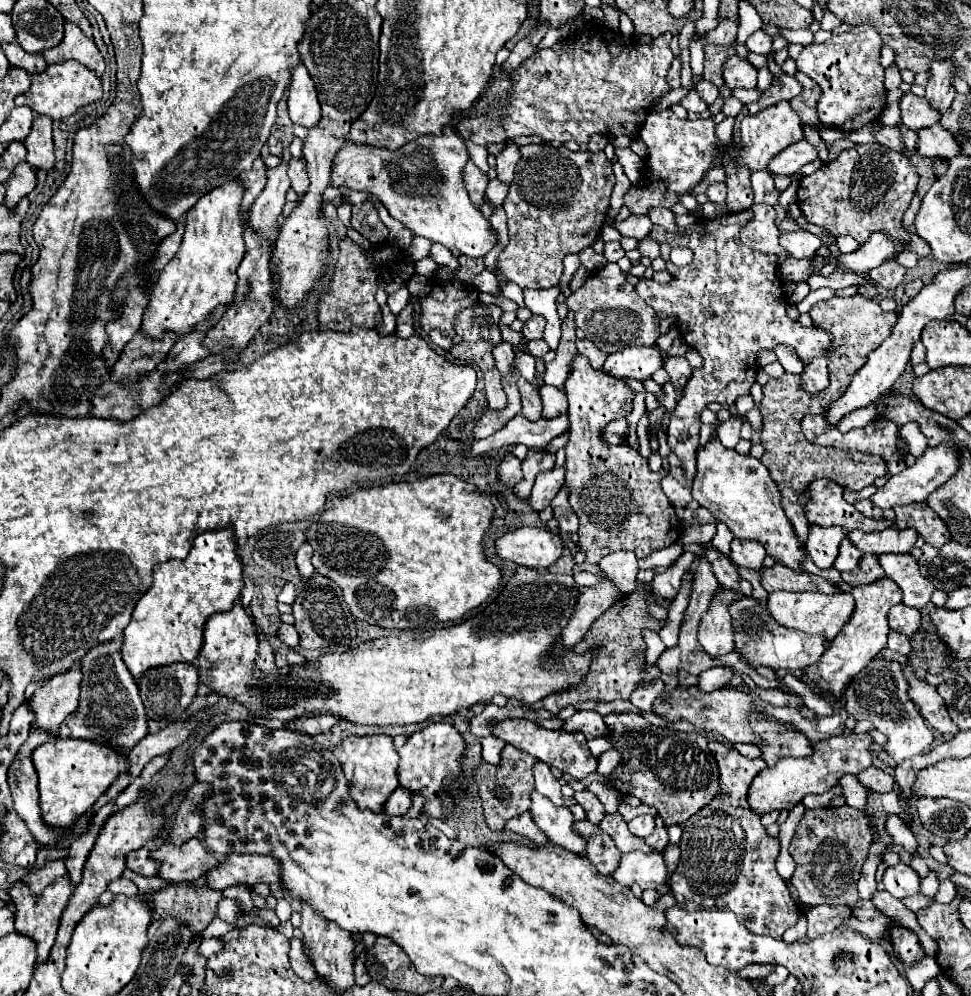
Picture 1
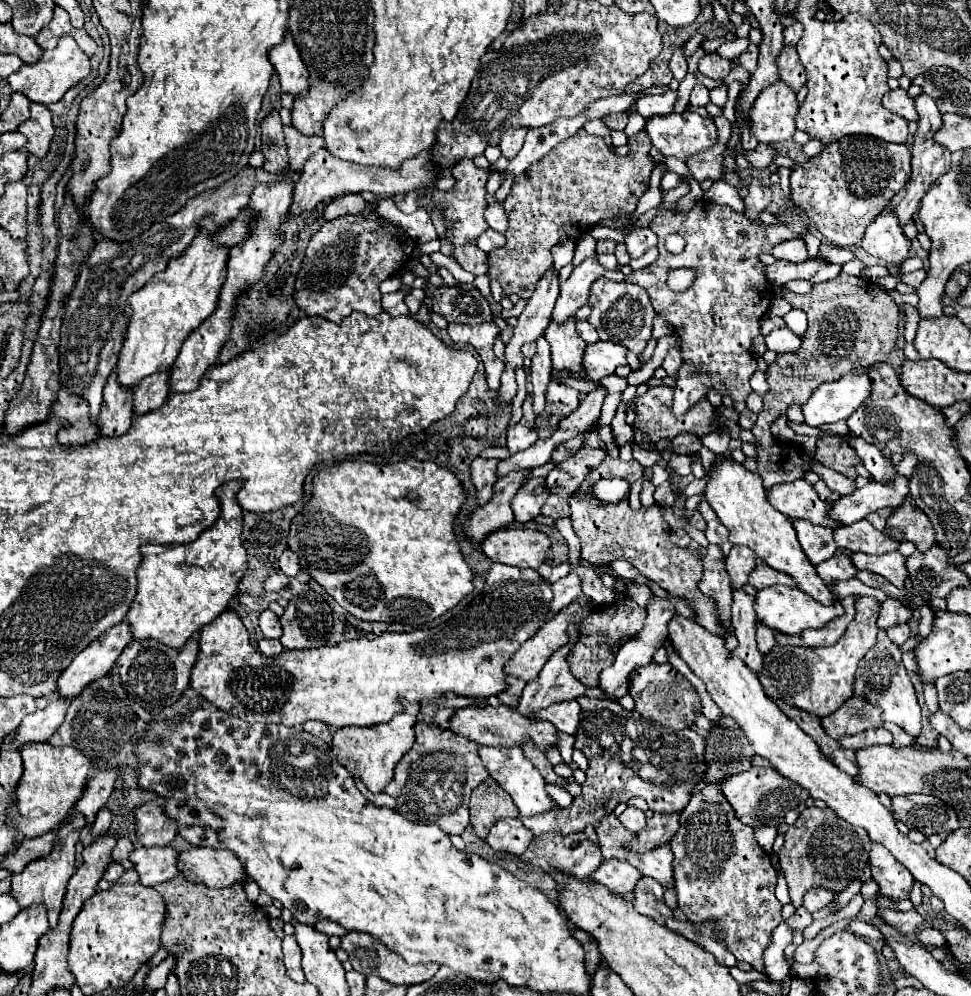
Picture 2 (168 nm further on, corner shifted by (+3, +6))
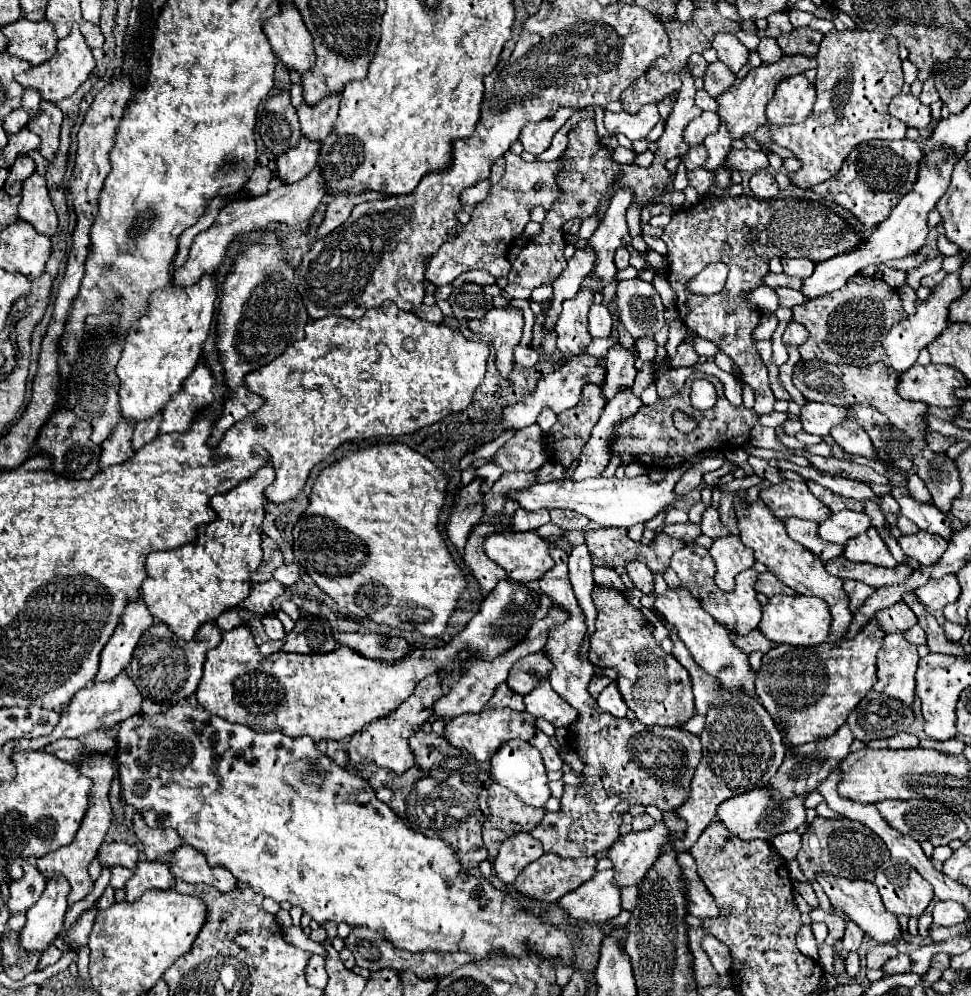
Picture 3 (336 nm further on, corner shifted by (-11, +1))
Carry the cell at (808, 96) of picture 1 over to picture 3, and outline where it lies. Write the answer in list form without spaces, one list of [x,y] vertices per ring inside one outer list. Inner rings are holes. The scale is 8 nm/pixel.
[[[802,27],[802,29],[794,29],[788,35],[778,37],[776,41],[784,55],[816,55],[818,43],[822,41],[822,33]]]

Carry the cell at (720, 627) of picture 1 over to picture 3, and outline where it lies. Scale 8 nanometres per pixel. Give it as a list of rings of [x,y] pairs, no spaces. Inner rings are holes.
[[[736,535],[716,539],[710,547],[710,555],[716,563],[714,581],[722,591],[732,591],[736,585],[736,575],[754,565],[752,551],[746,545],[742,545],[740,537]]]

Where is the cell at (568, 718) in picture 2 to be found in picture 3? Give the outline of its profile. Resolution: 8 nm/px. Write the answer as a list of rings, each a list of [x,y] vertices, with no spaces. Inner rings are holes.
[[[542,679],[536,689],[532,689],[528,695],[524,695],[526,711],[532,717],[542,717],[550,721],[554,727],[570,727],[574,719],[578,719],[578,711],[566,703],[552,687],[548,679]]]

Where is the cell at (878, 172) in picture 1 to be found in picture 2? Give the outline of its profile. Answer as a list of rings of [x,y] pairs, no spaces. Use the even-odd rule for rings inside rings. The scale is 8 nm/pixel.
[[[844,136],[790,176],[790,198],[800,212],[834,246],[858,244],[868,222],[908,182],[910,162],[906,144],[886,142],[874,136]]]

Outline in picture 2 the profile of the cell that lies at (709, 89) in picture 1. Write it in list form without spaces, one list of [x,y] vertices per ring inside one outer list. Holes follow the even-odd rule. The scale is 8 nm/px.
[[[696,84],[692,94],[690,94],[690,106],[706,106],[710,102],[708,98],[708,88],[702,84]]]

